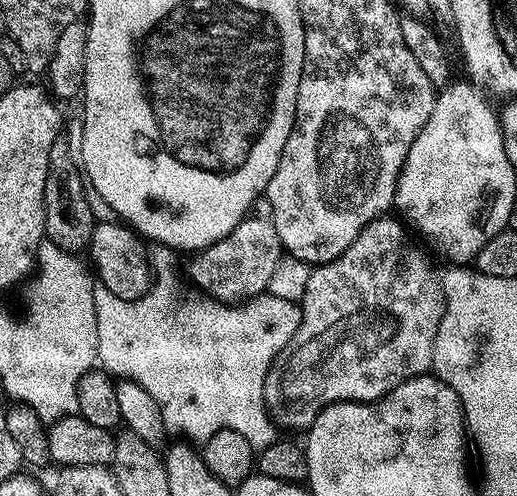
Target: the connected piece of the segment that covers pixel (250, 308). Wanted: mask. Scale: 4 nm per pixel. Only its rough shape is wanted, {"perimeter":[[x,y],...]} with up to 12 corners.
{"perimeter":[[96,283],[98,363],[164,429],[277,439],[266,378],[303,309]]}

